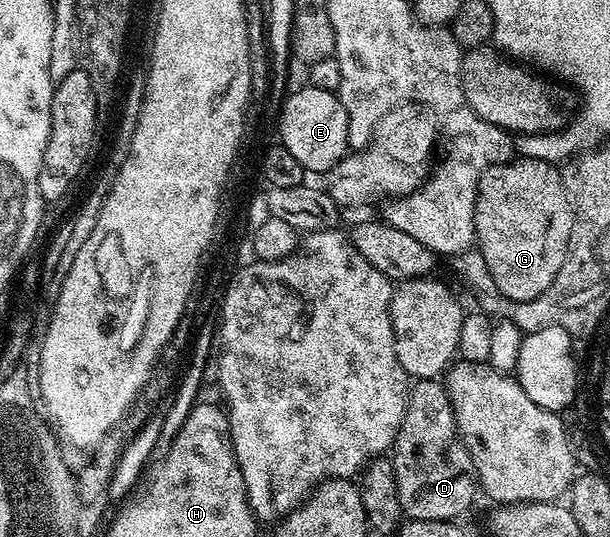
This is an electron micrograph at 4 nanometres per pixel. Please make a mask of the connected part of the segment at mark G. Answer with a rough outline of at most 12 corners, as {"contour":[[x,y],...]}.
{"contour":[[517,156],[476,188],[486,272],[511,301],[558,275],[560,169]]}

